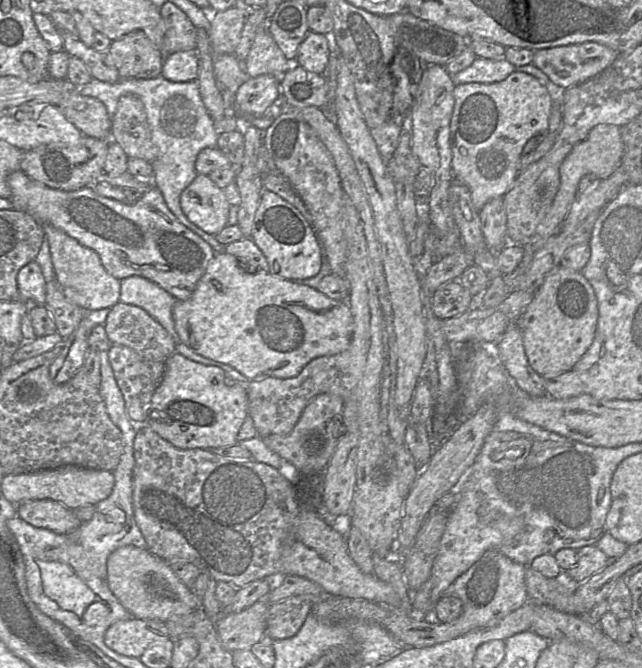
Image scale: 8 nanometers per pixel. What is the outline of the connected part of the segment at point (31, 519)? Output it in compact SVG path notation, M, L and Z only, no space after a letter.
M51 499L22 501L16 504L16 513L28 524L56 534L72 532L81 524L71 509Z

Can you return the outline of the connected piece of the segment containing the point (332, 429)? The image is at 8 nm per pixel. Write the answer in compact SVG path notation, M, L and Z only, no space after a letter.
M331 393L319 394L305 406L289 433L270 434L262 437L263 442L281 458L293 464L304 476L314 476L319 471L324 472L343 432L343 407L343 399L340 396Z

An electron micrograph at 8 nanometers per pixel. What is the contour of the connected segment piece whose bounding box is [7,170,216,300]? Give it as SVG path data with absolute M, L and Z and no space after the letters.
M22 170L11 173L7 178L7 184L12 193L10 201L14 209L30 214L41 224L51 224L76 239L83 246L94 250L110 275L119 280L130 276L147 278L170 293L176 300L190 298L198 281L205 273L208 263L216 254L207 242L176 218L168 208L161 191L155 186L134 204L128 205L98 195L93 191L92 186L75 191L53 189L32 180Z

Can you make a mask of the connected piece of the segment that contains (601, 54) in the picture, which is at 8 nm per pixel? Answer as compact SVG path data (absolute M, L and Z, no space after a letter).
M585 42L534 51L532 64L561 88L569 88L597 76L620 55L617 51L597 42Z

